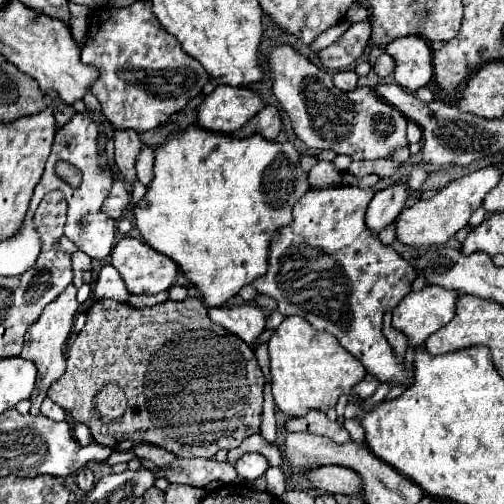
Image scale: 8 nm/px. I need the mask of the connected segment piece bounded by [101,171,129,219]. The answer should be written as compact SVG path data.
M113 171L113 189L111 189L109 197L105 199L101 211L107 213L107 215L113 217L113 219L119 219L119 217L123 215L123 211L127 209L127 205L129 205L127 185L125 185L125 183L115 175L115 171Z

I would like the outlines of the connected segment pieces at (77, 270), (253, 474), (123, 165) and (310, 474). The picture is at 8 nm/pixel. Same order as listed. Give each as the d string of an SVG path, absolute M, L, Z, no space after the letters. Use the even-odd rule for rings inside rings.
M82 251L73 253L73 283L75 283L77 287L81 287L84 283L82 273L91 270L91 268L91 258L87 254Z
M247 453L243 455L237 463L235 463L235 469L237 469L237 477L239 481L245 479L245 481L255 481L259 479L267 469L269 469L269 463L263 455L259 453Z
M115 129L115 167L127 183L133 183L137 179L135 161L139 153L141 153L139 133Z
M315 467L305 471L307 479L311 481L311 485L315 489L321 489L325 493L343 493L343 495L355 495L355 493L363 493L363 485L361 485L361 477L357 477L357 473L353 469L343 469L343 467Z

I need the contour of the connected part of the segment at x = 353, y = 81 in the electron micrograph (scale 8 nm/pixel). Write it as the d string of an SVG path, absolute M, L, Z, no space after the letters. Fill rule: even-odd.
M349 69L349 71L339 71L335 77L335 87L339 87L341 91L351 91L351 89L357 89L357 81L359 81L359 75Z

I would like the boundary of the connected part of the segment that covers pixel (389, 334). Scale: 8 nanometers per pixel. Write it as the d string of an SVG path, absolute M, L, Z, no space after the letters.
M391 312L388 313L383 318L382 330L390 345L393 347L395 354L403 358L406 354L407 338L401 332L393 330L394 328L391 325L392 314Z

